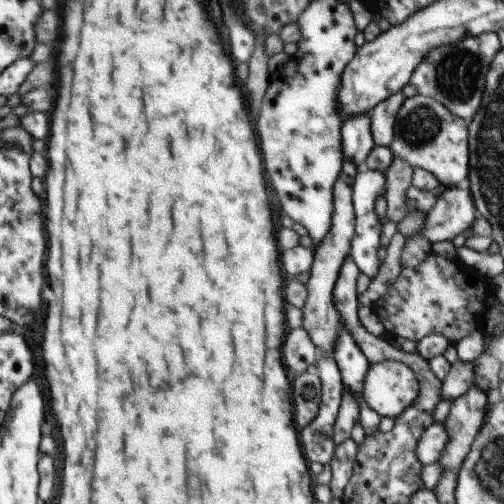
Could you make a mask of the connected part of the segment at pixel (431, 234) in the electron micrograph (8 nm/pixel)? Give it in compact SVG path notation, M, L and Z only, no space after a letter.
M466 184L445 188L436 204L424 216L419 232L429 244L455 238L469 229L476 218L476 210Z

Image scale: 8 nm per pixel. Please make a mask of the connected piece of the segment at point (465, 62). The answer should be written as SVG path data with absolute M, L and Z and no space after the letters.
M481 33L453 45L437 47L416 66L409 83L415 86L417 94L440 102L452 115L462 119L472 117L480 105L489 63L499 50L500 39L496 33Z

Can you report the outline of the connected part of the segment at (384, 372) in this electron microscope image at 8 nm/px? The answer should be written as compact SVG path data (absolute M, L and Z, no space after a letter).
M368 363L363 378L362 399L380 417L399 417L419 394L419 379L404 363Z

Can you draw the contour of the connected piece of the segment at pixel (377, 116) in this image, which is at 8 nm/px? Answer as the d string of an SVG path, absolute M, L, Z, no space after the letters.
M401 91L393 93L368 113L368 117L371 119L372 139L375 144L384 147L390 145L394 135L395 115L404 100Z

